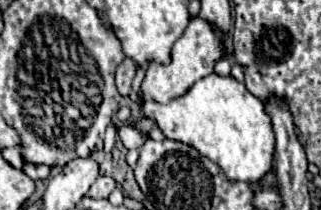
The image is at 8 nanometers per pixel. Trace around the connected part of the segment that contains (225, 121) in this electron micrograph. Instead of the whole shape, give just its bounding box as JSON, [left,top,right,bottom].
[139,73,275,181]

